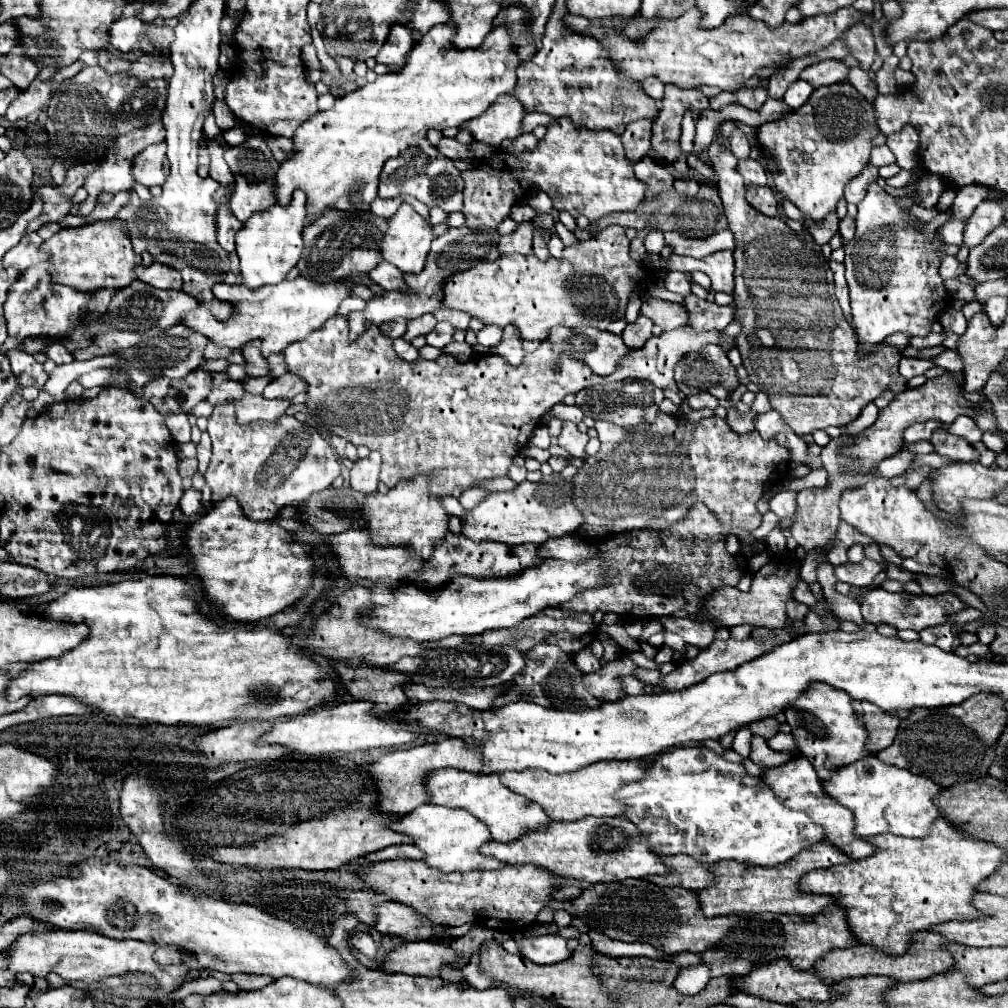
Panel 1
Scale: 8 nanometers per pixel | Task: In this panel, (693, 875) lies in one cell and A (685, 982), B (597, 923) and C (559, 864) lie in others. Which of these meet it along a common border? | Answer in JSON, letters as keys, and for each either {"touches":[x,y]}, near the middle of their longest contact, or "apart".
{"A":"apart","B":{"touches":[670,886]},"C":{"touches":[661,874]}}

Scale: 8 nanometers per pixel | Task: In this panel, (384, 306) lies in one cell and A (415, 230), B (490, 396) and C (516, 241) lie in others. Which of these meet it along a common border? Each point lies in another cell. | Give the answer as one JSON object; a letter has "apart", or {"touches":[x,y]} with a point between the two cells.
{"A":{"touches":[424,263]},"B":{"touches":[361,334]},"C":{"touches":[496,248]}}

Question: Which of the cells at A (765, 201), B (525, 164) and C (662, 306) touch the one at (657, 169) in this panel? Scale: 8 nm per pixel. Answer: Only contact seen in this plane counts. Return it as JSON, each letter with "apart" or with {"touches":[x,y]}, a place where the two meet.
{"A":"apart","B":{"touches":[637,178]},"C":"apart"}

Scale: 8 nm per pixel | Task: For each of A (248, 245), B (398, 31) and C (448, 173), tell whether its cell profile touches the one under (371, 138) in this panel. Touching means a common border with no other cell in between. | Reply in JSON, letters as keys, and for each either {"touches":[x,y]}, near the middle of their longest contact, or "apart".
{"A":{"touches":[292,197]},"B":{"touches":[399,70]},"C":{"touches":[383,166]}}

